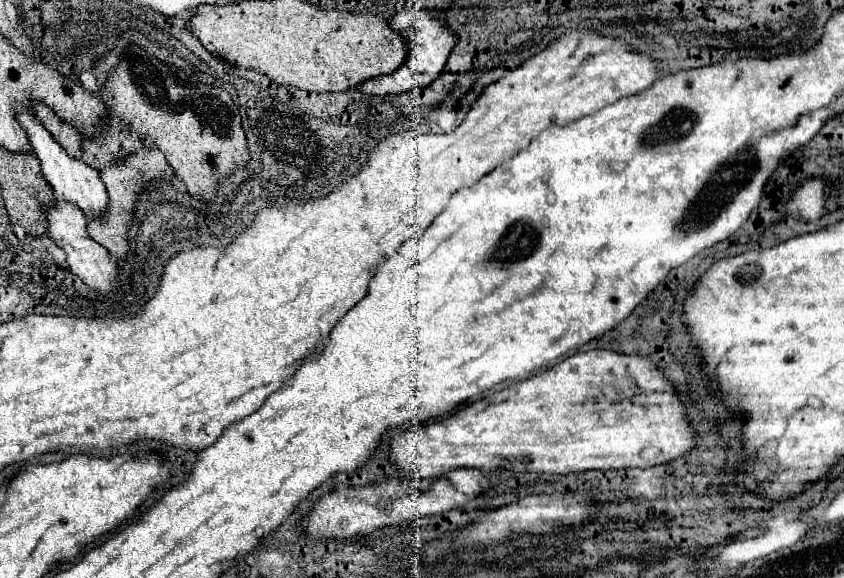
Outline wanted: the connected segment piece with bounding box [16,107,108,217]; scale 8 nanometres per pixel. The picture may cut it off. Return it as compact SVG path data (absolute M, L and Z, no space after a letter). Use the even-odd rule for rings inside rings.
M26 107L16 109L16 121L24 127L24 131L28 133L28 141L32 145L32 151L36 153L36 157L42 163L42 173L48 179L48 183L54 189L56 197L62 197L74 205L78 205L86 217L96 217L102 215L108 207L108 195L106 195L106 187L100 179L100 175L96 173L96 169L92 169L90 165L86 165L84 161L78 161L74 157L70 157L56 141L54 137L40 125L40 121L34 117L34 113Z

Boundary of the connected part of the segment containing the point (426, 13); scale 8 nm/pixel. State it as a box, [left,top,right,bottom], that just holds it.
[360,7,458,95]

